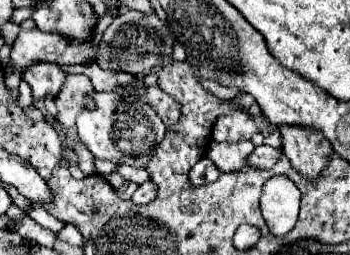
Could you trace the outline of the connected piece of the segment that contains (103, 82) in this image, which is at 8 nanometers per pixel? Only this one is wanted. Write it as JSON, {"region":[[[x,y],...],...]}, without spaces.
{"region":[[[96,63],[90,65],[90,67],[64,65],[64,71],[68,71],[68,73],[84,73],[86,77],[90,77],[92,85],[98,91],[112,91],[112,89],[120,89],[120,87],[134,87],[134,83],[136,83],[136,77],[132,77],[128,73],[120,73],[120,71],[104,71]]]}

